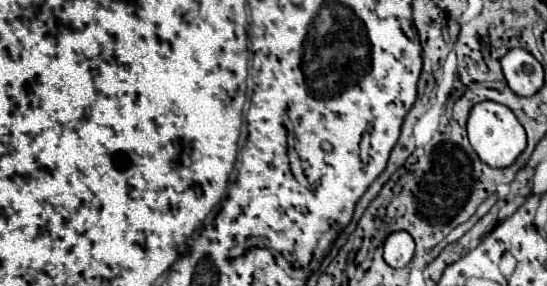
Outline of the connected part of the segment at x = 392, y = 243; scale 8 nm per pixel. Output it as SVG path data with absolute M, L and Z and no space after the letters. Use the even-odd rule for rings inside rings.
M407 231L391 233L385 241L385 261L391 267L405 267L415 255L415 241Z

